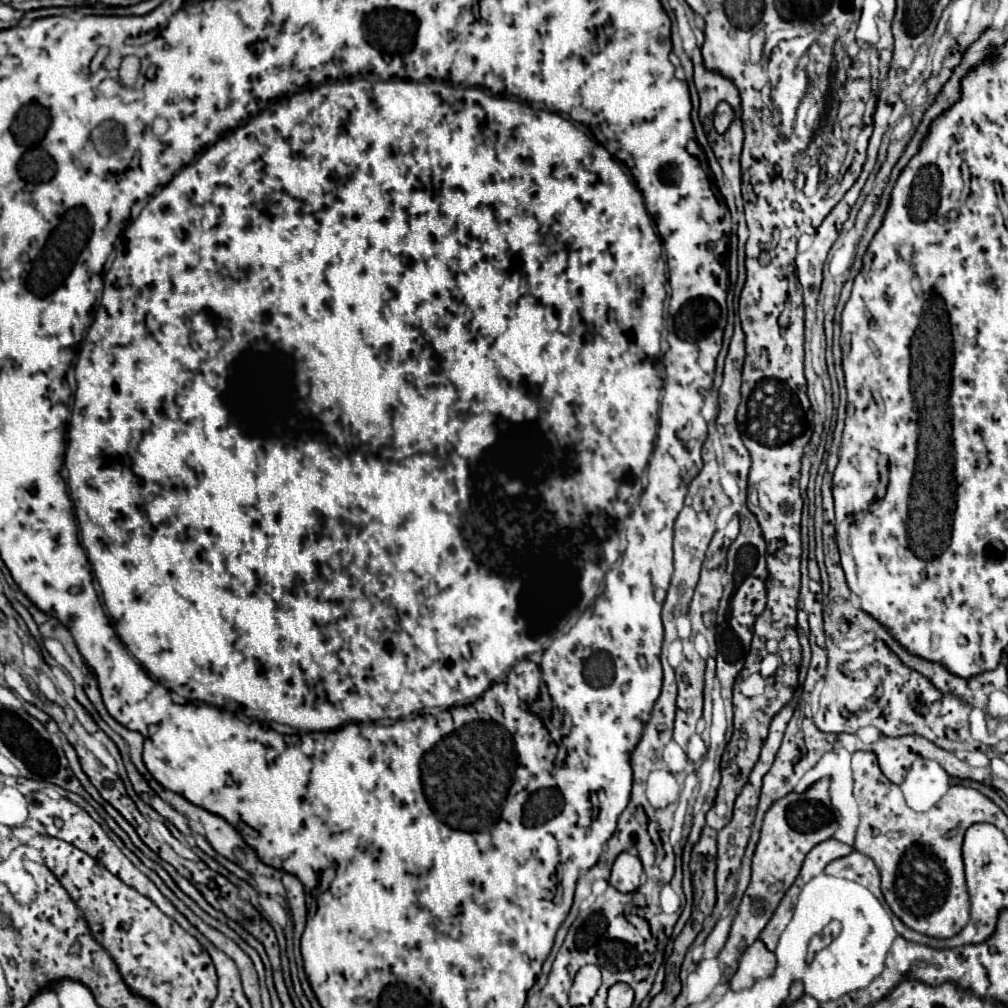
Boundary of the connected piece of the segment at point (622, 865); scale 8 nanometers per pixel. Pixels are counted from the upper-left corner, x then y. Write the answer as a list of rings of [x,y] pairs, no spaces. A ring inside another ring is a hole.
[[[620,853],[612,865],[612,875],[610,883],[622,891],[622,893],[632,893],[638,889],[642,877],[642,863],[636,855],[630,853]]]

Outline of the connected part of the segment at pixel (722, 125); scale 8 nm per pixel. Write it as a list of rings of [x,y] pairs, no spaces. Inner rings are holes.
[[[719,103],[713,116],[713,127],[716,132],[725,133],[732,121],[734,121],[734,109],[730,109],[728,103]],[[725,105],[728,112],[725,112]]]

